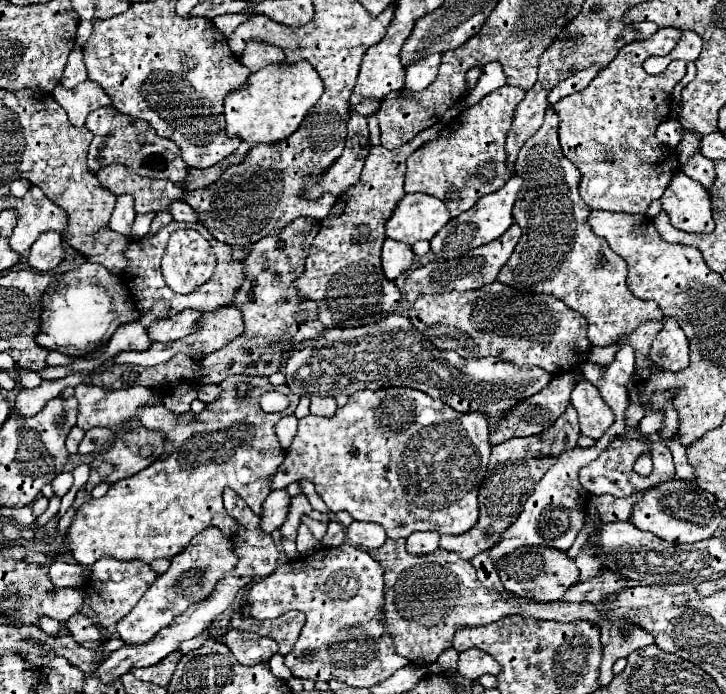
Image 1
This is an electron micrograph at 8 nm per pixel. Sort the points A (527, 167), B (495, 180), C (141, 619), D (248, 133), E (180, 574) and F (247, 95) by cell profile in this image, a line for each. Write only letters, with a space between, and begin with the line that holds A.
A
B
C E
D F

